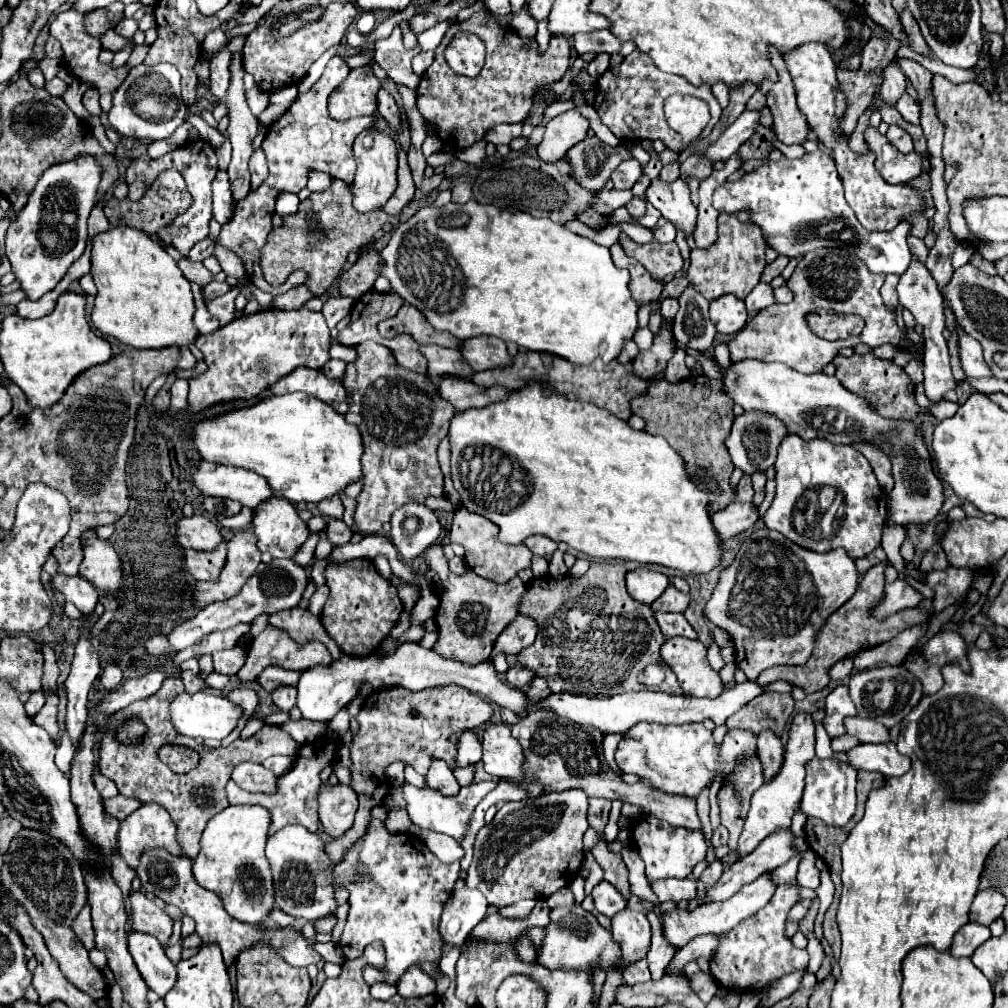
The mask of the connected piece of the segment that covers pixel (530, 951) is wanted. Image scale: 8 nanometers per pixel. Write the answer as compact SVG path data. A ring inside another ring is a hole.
M522 938L522 940L520 940L520 944L516 946L516 952L520 954L520 960L530 962L530 964L534 962L534 958L532 958L532 956L534 956L534 946L532 946L532 942L530 942L528 938Z

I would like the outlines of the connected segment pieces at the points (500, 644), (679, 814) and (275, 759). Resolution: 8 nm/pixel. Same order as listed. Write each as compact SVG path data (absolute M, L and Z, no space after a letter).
M516 616L514 622L510 622L506 626L506 630L498 636L496 644L494 644L494 650L490 654L488 660L494 660L496 654L520 654L522 648L530 646L536 638L536 622L532 618L522 618L522 616Z
M534 710L532 714L528 714L518 724L512 726L512 736L524 748L528 770L532 770L532 776L542 780L548 792L582 788L590 798L598 796L598 798L638 804L644 808L646 814L666 820L672 826L700 830L700 818L696 814L696 800L686 798L686 796L670 796L666 792L652 790L642 782L638 784L622 782L622 778L608 766L604 758L604 748L602 748L604 732L602 730L596 730L592 726L580 726L576 722L568 722L566 718L560 718L558 714L552 714L550 710Z
M272 756L272 758L264 760L262 766L274 772L276 776L282 776L282 774L286 774L290 770L292 760L294 760L294 756Z

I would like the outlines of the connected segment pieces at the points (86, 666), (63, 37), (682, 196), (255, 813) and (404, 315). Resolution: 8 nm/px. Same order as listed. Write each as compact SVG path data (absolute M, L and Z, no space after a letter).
M88 626L82 632L80 642L76 644L76 654L72 660L72 670L64 682L68 694L68 714L66 714L66 730L74 742L78 744L84 734L84 724L88 718L88 692L94 680L100 676L100 662L96 650L88 642Z
M66 10L66 12L58 14L56 20L50 24L50 34L60 40L62 50L64 50L64 66L72 76L76 76L82 82L92 84L94 88L98 88L100 94L114 92L122 84L122 80L126 78L128 68L126 66L112 68L110 64L100 64L98 62L98 54L102 52L102 44L100 44L100 38L92 38L90 34L86 34L84 16L86 14L80 14L76 10Z
M678 178L672 184L662 184L660 180L652 180L646 190L648 202L662 212L662 216L682 230L684 238L688 238L696 228L696 206L690 200L688 184Z
M228 806L226 810L216 814L212 818L212 822L208 822L208 826L206 826L206 830L202 834L200 854L192 864L194 880L202 888L212 890L214 894L218 894L220 900L224 902L226 912L232 918L236 918L240 922L248 922L248 924L262 922L266 918L266 914L274 908L272 874L270 874L270 866L268 866L266 856L264 856L266 838L268 838L268 826L270 826L270 814L262 806Z
M404 304L394 318L380 322L378 331L384 338L393 338L398 334L410 334L418 344L424 344L424 346L426 344L436 344L444 348L462 346L462 340L456 340L452 334L434 330L424 318L424 314L420 314L420 310L416 310L410 304Z

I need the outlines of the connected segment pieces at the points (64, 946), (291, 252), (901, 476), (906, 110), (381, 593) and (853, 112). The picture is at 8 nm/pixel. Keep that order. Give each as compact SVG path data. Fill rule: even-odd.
M22 830L12 840L10 850L4 854L2 884L24 904L34 928L44 936L50 954L60 962L60 970L66 974L66 978L90 998L106 998L110 994L110 986L104 982L102 972L90 962L88 950L70 928L72 920L80 912L80 906L86 904L84 874L72 852L44 832Z
M334 180L330 190L314 192L310 200L300 202L296 216L284 218L284 226L274 228L272 234L268 234L264 250L260 250L262 274L268 282L282 284L290 276L290 270L306 270L310 272L310 292L322 296L338 280L342 266L346 264L346 254L372 242L386 222L398 224L398 216L388 216L382 210L358 214L352 208L352 186Z
M742 360L732 364L728 370L724 370L724 392L740 404L744 410L760 410L768 414L776 414L788 428L790 434L800 436L802 440L814 440L814 438L824 438L830 440L832 444L854 444L854 442L866 442L876 448L880 448L886 456L890 456L892 462L892 476L894 476L894 488L888 494L888 518L894 520L900 526L910 526L910 524L928 524L940 514L940 508L944 504L944 488L938 476L934 474L932 468L932 456L926 446L926 438L920 438L916 434L916 422L910 420L894 420L894 418L884 418L876 412L876 408L866 400L850 390L844 390L844 386L834 378L826 376L824 372L816 374L800 374L784 364L770 364L770 362L760 362L760 360Z
M904 94L904 96L898 100L898 112L900 112L902 118L908 120L910 124L920 124L920 106L918 106L918 102L916 102L910 94Z
M356 558L344 564L330 564L326 568L326 584L330 586L330 596L324 604L320 620L330 638L336 640L340 650L348 656L376 654L376 648L380 648L382 640L386 640L400 614L404 612L396 586L382 578L376 572L372 560L366 558Z
M886 34L886 40L880 40L876 36L870 38L870 42L864 46L864 52L862 52L862 64L858 70L842 70L838 68L838 82L840 82L840 88L844 88L844 94L848 98L848 110L846 110L846 118L842 120L842 128L848 130L848 134L854 132L856 128L856 120L858 116L872 104L878 88L882 86L882 80L884 80L884 70L888 68L888 64L894 60L894 50L900 46L898 40L894 42L894 38L890 34Z

